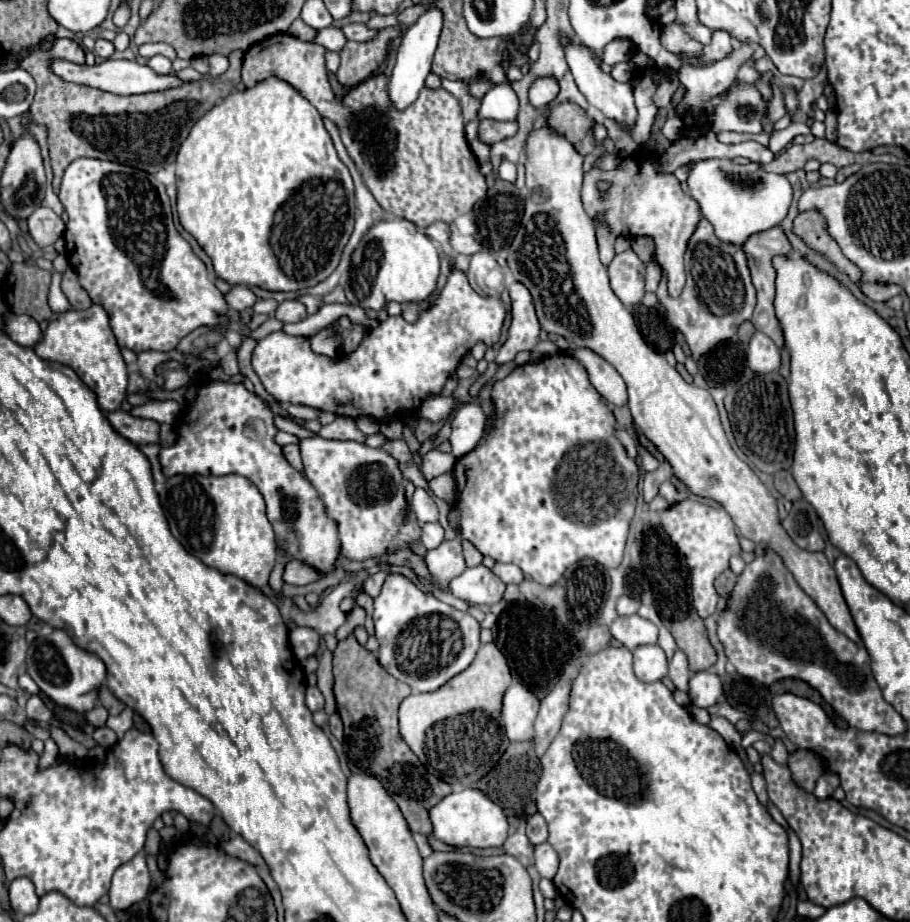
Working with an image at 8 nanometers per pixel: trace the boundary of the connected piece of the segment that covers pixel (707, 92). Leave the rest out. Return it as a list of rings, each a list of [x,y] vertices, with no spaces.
[[[735,43],[729,55],[709,67],[681,67],[677,75],[687,93],[683,103],[679,103],[677,113],[687,121],[689,111],[697,111],[707,99],[725,93],[737,81],[741,65],[745,65],[753,57],[753,51],[753,43]]]

